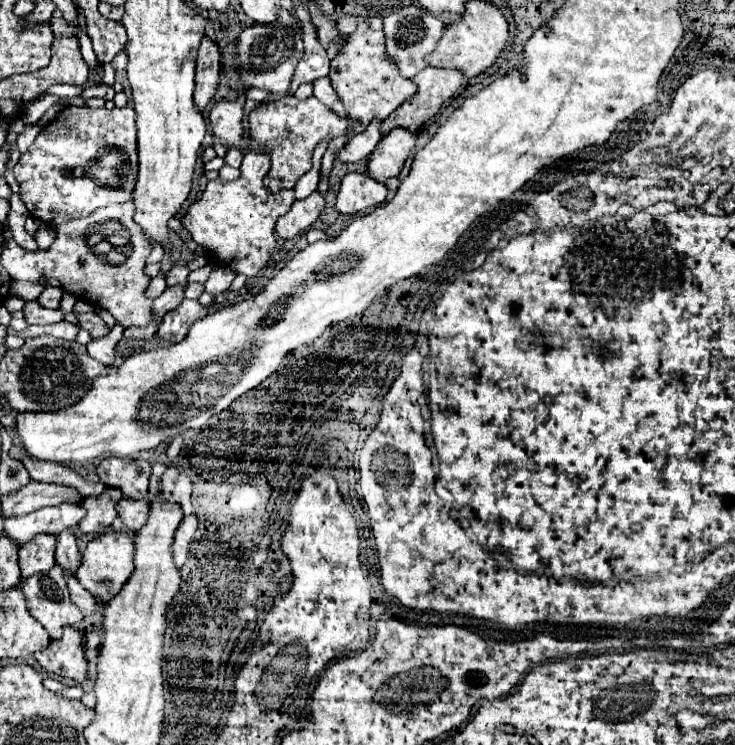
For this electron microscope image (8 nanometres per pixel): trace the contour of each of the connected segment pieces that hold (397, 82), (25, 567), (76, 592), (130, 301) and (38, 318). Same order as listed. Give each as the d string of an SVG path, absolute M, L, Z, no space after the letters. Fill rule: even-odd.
M360 22L350 34L348 44L332 60L330 80L352 122L354 132L364 132L374 118L388 118L404 100L416 94L416 84L410 78L400 76L396 62L388 56L384 44L384 32L372 30L368 22Z
M40 534L36 538L32 538L28 544L24 544L18 552L20 556L20 572L22 572L22 580L26 580L28 576L40 574L50 570L56 560L54 560L54 544L56 544L56 536L52 534Z
M64 570L64 578L66 578L68 590L70 590L72 602L82 610L84 616L92 616L94 610L96 610L96 600L90 596L90 592L82 584L78 584L78 580L76 580L76 576L72 572Z
M112 204L106 208L100 208L92 212L88 218L76 218L68 220L68 224L60 224L56 228L56 240L48 250L28 252L20 248L14 240L8 240L2 252L2 266L8 270L12 280L28 280L38 282L44 286L60 286L64 290L70 290L78 298L84 298L94 308L110 310L116 322L120 322L124 328L128 326L146 326L152 318L152 300L144 296L144 290L150 284L150 278L142 272L142 266L146 262L146 256L150 254L152 246L144 238L140 226L132 220L134 216L134 204Z
M34 300L24 306L24 318L28 324L56 324L64 320L64 314L60 310L48 310Z

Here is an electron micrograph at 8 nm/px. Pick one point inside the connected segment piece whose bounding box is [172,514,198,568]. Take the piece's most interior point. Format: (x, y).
(187, 529)

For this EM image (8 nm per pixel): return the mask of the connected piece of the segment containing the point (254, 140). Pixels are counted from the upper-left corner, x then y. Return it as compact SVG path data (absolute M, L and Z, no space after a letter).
M292 94L272 96L248 114L248 136L250 136L248 148L252 152L266 152L270 156L272 166L266 176L266 188L274 194L284 188L294 188L296 180L312 168L310 164L312 152L322 140L336 138L346 132L348 120L334 114L314 96L306 100L298 100Z

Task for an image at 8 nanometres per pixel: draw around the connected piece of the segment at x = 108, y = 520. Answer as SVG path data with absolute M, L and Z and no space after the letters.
M106 488L102 496L84 498L82 506L86 508L86 516L80 520L82 534L102 534L116 520L116 504L120 502L122 492L116 488Z

